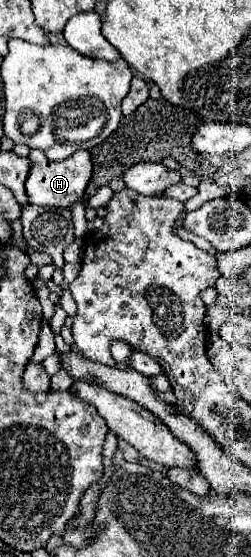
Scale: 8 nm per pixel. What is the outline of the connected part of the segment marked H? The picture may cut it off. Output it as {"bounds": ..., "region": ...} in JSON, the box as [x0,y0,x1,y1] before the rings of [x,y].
{"bounds":[26,149,92,207],"region":[[[32,149],[28,155],[32,169],[30,177],[26,181],[26,193],[32,205],[44,205],[44,207],[70,207],[76,201],[82,201],[86,185],[92,177],[92,161],[90,153],[84,149],[78,149],[72,157],[64,161],[50,161],[44,151]]]}

